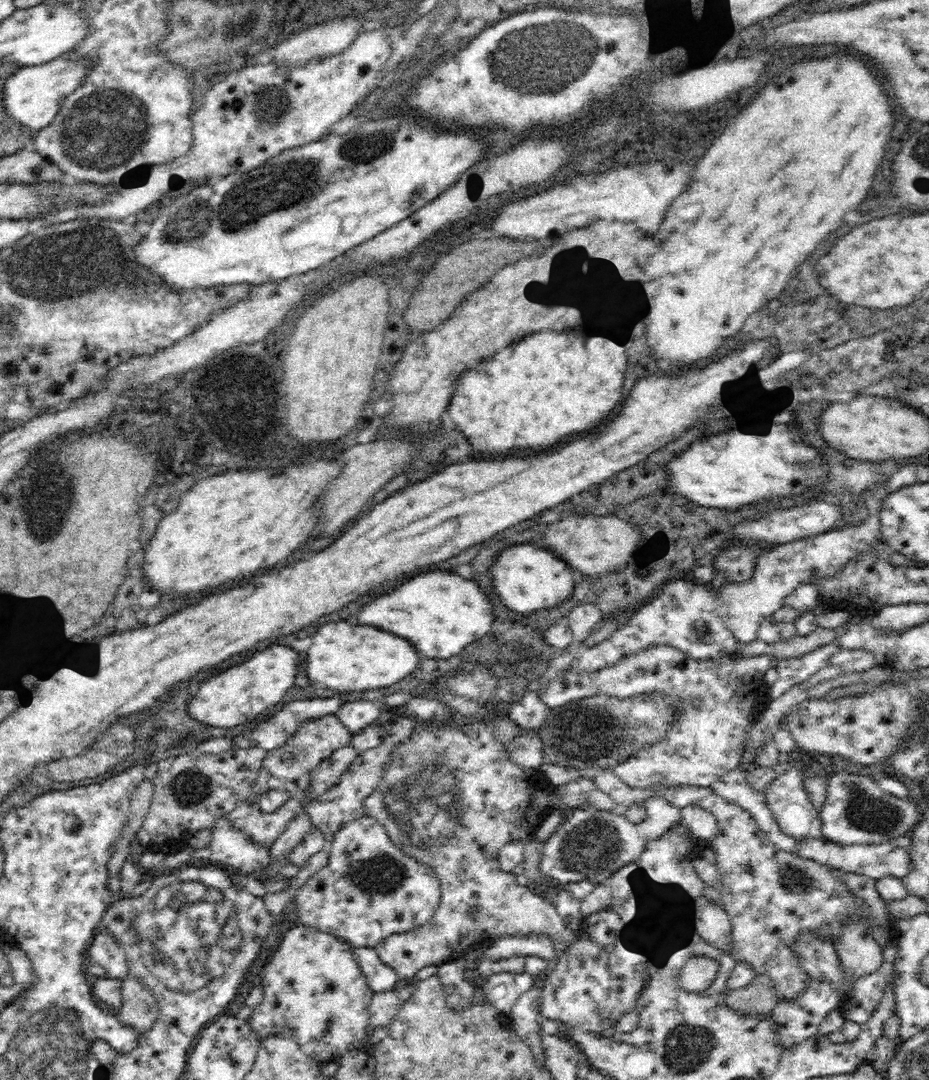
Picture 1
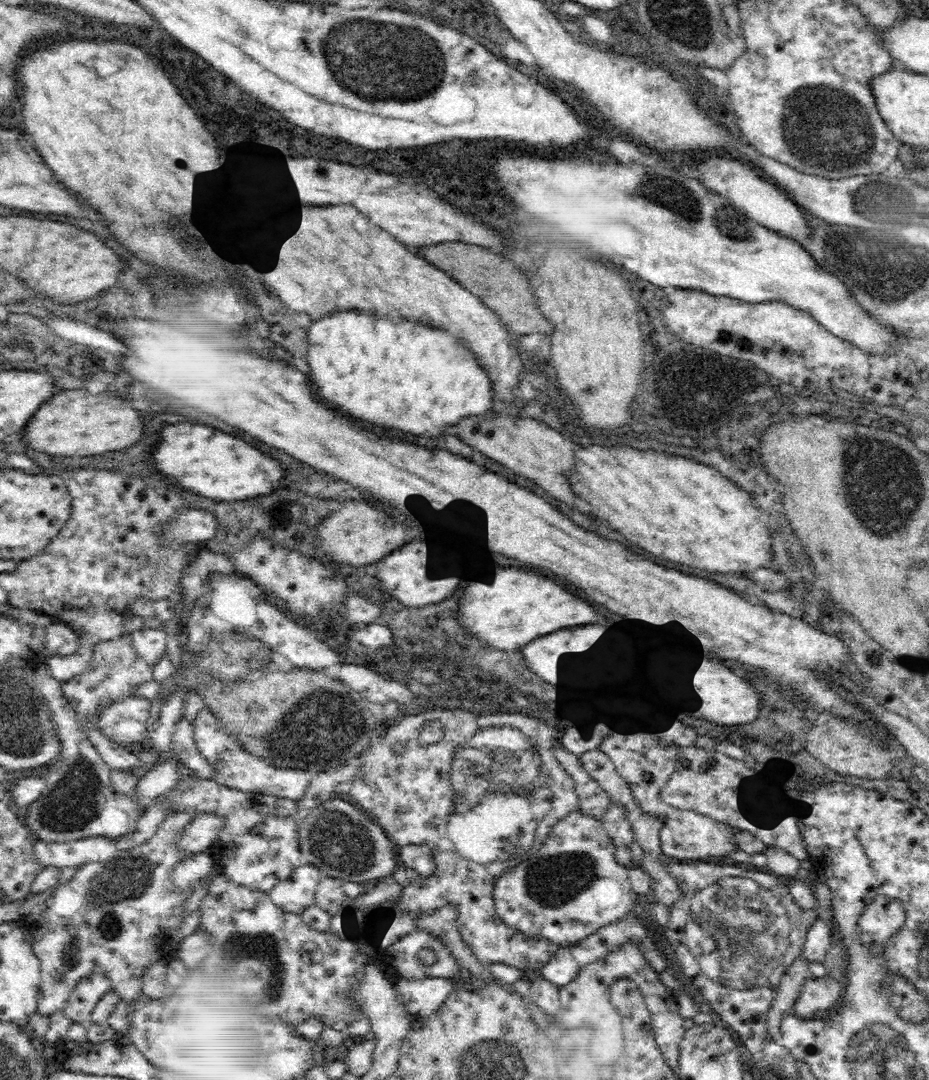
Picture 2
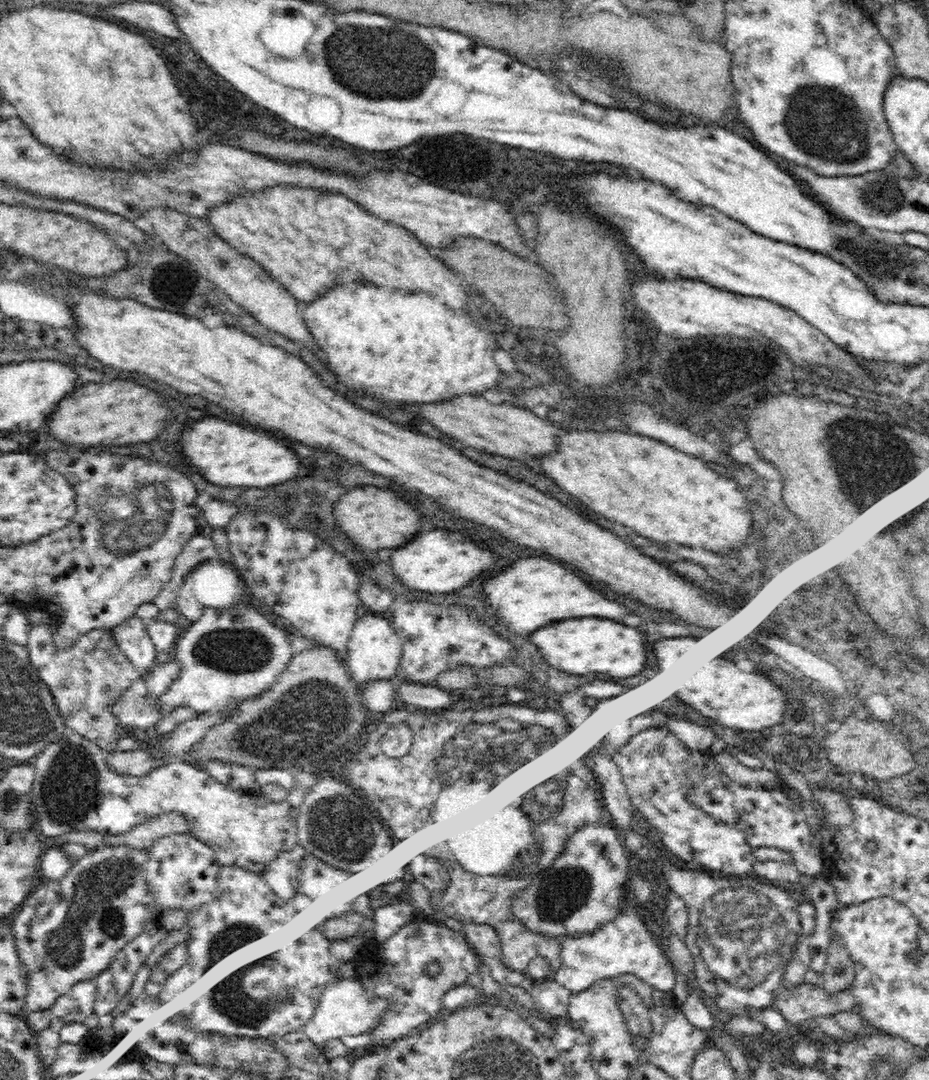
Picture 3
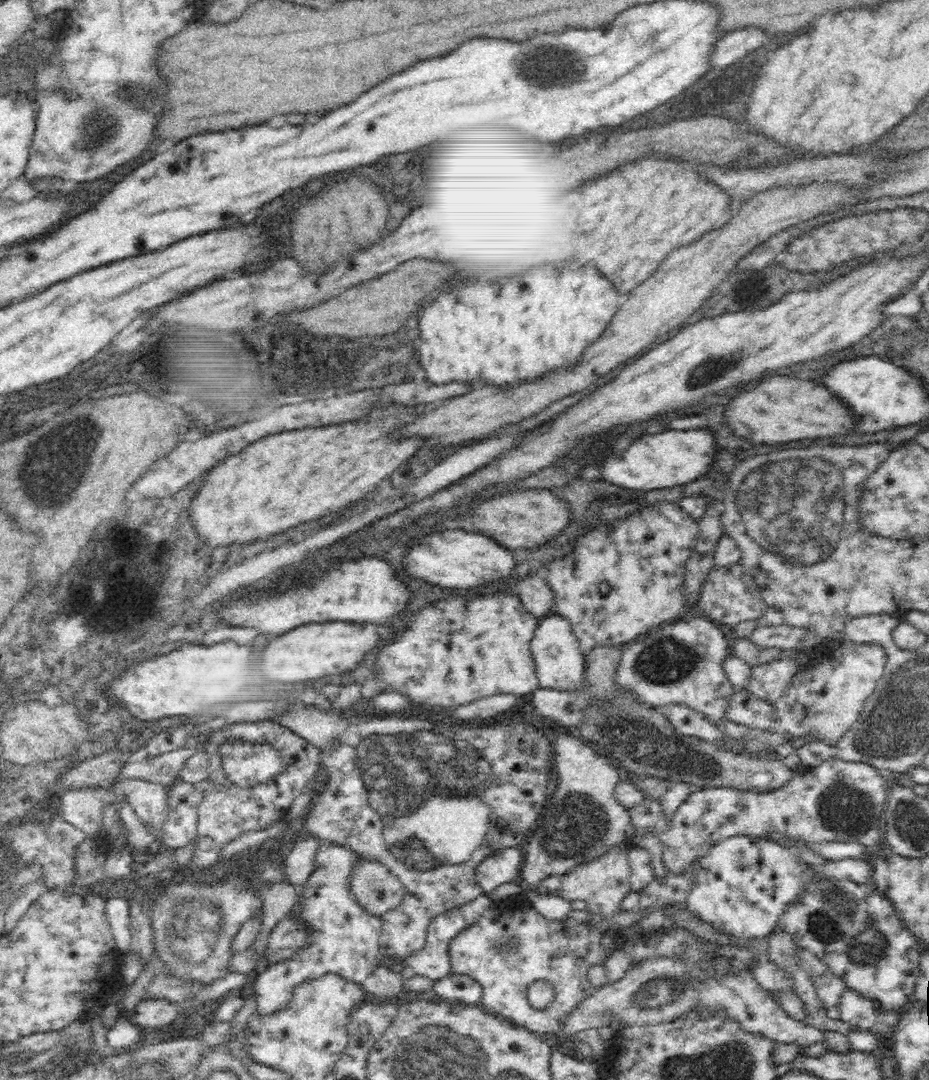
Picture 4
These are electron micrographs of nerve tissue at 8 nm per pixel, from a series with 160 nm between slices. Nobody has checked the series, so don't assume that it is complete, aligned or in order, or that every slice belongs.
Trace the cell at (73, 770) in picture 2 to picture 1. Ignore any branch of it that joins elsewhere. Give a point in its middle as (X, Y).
(857, 812)

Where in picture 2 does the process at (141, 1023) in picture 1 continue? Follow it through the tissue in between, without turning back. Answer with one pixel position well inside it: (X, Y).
(784, 1004)

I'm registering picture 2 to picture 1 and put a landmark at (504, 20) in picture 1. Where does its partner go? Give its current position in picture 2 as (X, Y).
(424, 20)

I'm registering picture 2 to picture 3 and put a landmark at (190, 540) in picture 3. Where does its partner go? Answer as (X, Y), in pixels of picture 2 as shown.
(196, 548)

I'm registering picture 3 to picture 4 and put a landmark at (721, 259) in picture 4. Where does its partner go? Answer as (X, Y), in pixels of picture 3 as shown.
(203, 254)

